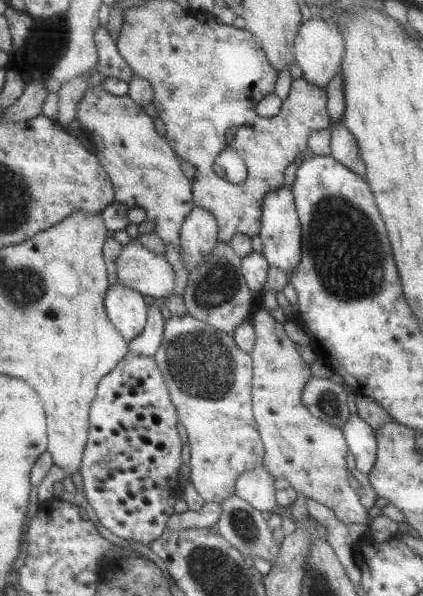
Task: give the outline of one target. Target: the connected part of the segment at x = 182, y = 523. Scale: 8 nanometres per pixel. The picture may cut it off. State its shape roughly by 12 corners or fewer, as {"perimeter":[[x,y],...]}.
{"perimeter":[[207,502],[199,511],[169,516],[165,528],[213,527],[221,506]]}

